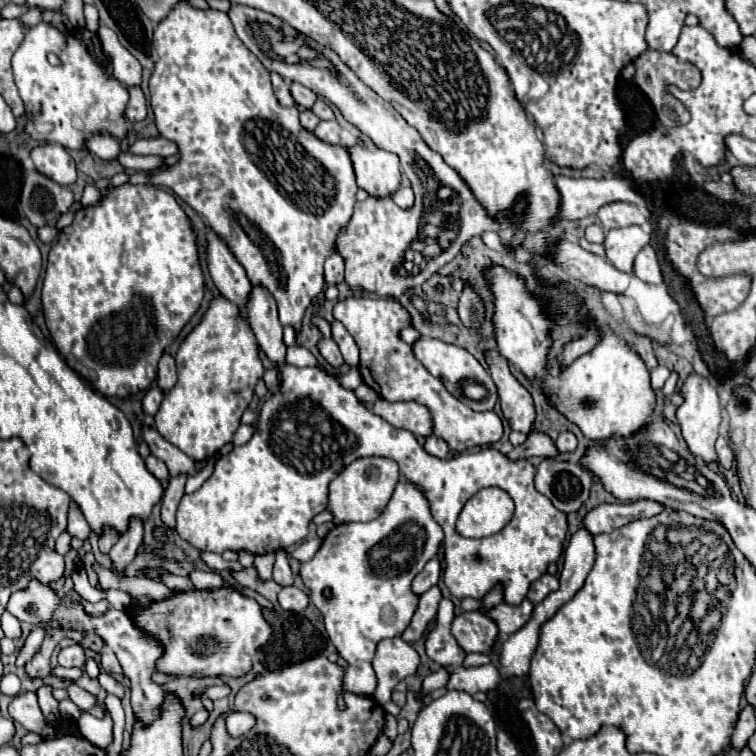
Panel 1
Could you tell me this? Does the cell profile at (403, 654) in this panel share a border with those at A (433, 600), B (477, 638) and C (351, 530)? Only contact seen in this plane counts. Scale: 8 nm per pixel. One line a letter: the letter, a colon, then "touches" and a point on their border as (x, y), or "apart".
A: touches (405, 640)
B: apart
C: touches (373, 658)

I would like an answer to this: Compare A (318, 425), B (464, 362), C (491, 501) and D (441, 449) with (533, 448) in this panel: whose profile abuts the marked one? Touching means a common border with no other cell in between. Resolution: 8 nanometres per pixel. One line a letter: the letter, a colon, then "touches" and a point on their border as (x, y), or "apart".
A: touches (515, 460)
B: apart
C: apart
D: apart

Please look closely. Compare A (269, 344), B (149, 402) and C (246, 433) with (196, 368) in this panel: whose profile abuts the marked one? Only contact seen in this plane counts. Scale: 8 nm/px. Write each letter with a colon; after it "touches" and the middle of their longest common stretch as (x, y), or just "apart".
A: touches (252, 332)
B: touches (160, 405)
C: touches (234, 433)

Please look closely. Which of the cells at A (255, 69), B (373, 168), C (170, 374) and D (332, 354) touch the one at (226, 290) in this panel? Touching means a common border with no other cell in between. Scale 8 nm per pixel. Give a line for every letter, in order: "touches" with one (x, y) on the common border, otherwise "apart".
A: touches (233, 255)
B: apart
C: apart
D: apart

